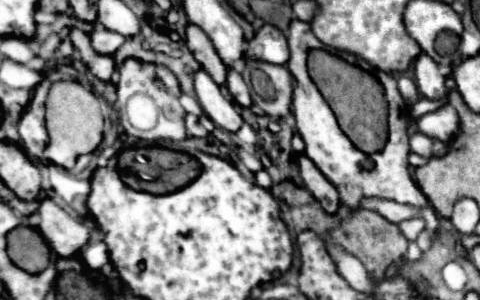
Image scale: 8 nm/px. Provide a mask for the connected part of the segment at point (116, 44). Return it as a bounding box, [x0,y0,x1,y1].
[90,30,124,54]

